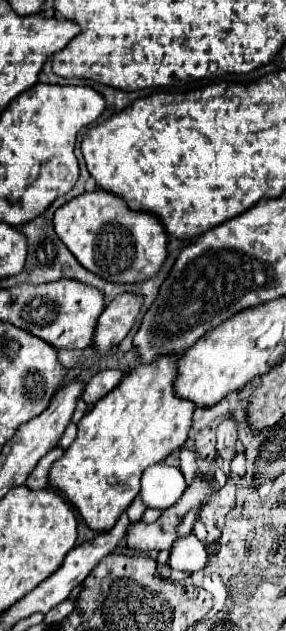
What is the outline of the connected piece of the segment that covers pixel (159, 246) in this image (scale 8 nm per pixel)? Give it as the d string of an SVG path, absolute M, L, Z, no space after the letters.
M96 189L82 193L54 213L54 229L72 255L98 277L112 283L136 283L150 279L168 255L168 235L162 221L150 213L130 213L122 197Z

